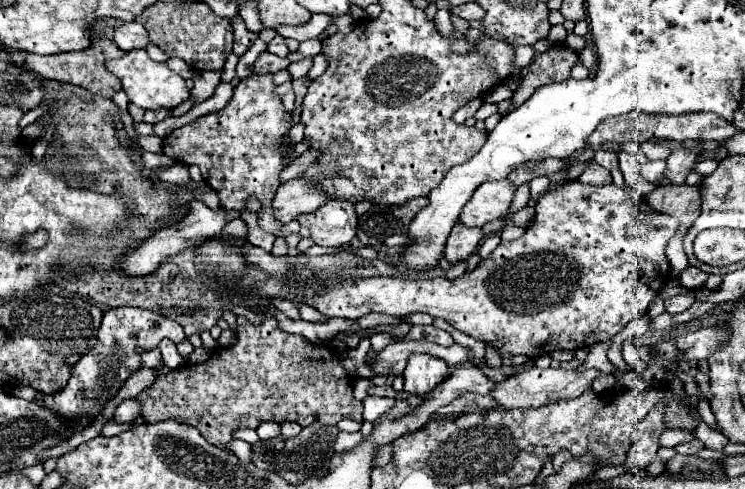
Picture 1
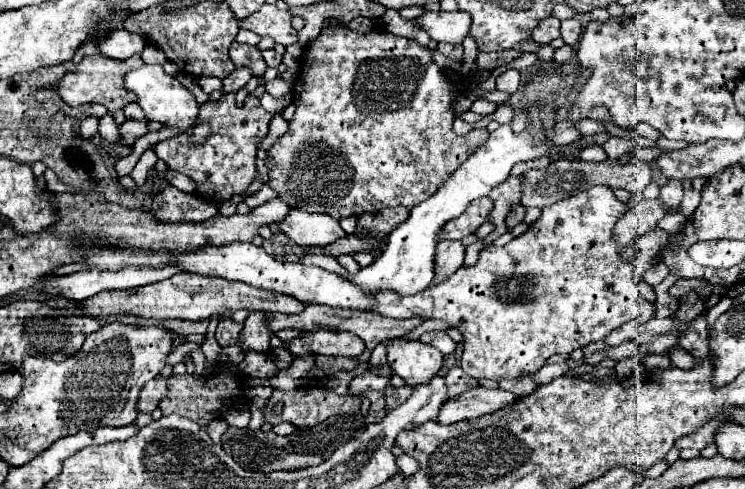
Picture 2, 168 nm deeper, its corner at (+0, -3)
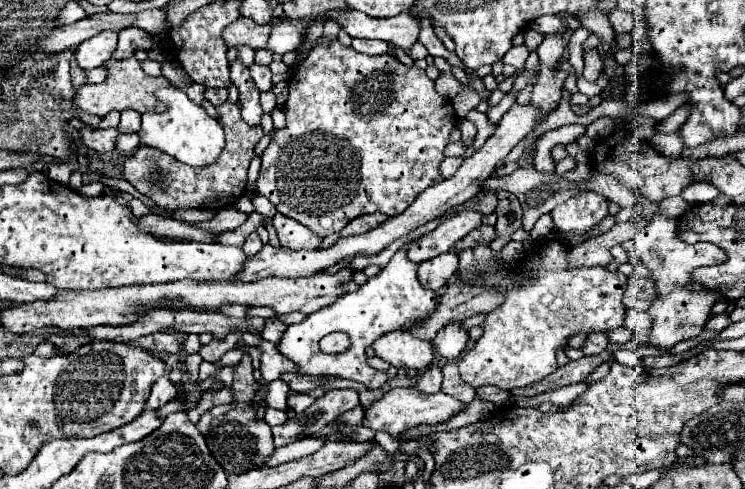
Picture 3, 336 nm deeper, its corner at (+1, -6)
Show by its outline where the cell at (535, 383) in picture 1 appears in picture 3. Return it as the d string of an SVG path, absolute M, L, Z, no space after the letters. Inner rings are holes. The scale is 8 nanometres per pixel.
M405 387L405 389L391 389L387 391L379 401L375 401L367 411L365 411L365 423L373 431L385 431L391 437L399 437L405 429L411 429L415 425L437 425L437 423L447 423L453 419L457 413L465 411L467 403L453 399L451 395L437 393L437 395L421 395L415 391L415 387Z

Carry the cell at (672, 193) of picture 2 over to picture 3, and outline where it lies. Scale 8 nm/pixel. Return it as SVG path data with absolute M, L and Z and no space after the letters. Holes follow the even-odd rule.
M657 211L649 225L639 231L633 239L635 253L645 263L647 269L651 269L651 279L657 283L659 297L655 299L653 307L649 309L653 317L653 329L651 329L651 345L659 349L671 349L673 345L695 339L701 335L705 321L709 319L709 309L717 301L717 293L705 291L705 293L693 293L687 289L687 283L691 281L691 271L703 265L717 265L727 261L727 253L713 245L713 243L683 243L677 239L677 220L663 215Z

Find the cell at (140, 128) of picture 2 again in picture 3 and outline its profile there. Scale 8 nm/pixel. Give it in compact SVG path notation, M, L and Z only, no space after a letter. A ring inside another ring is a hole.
M83 127L81 131L81 139L83 139L83 143L87 145L87 147L91 147L91 149L95 149L95 151L113 151L115 149L115 141L117 141L117 137L121 135L117 129L105 129L105 131L101 131L101 129L87 129L87 127Z

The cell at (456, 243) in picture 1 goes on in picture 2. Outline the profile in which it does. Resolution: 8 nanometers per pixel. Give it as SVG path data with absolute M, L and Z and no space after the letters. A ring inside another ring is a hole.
M442 240L438 242L436 256L434 256L434 272L438 276L448 278L464 264L464 246L458 240Z

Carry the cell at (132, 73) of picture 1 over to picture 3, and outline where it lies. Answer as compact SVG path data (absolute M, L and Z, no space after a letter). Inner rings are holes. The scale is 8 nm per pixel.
M175 85L163 87L155 91L157 101L165 103L167 109L163 113L143 113L143 125L141 125L141 143L155 147L187 165L203 167L205 163L213 163L217 155L225 147L225 135L223 127L217 119L209 117L197 103L193 103L185 91L181 91Z

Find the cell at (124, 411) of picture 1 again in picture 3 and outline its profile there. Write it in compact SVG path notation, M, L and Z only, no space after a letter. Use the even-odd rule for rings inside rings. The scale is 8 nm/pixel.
M163 375L161 379L157 379L157 381L153 383L151 395L149 395L149 399L147 399L145 405L147 405L147 409L155 411L155 409L159 409L161 405L165 405L167 401L171 401L175 395L177 395L175 383L173 383L167 375Z

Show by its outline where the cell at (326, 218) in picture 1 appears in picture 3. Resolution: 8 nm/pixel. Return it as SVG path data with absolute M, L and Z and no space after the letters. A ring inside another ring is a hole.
M277 213L273 219L271 219L273 227L277 229L277 237L281 241L283 247L289 247L289 249L313 249L313 247L319 247L321 245L321 237L317 233L313 233L309 227Z

